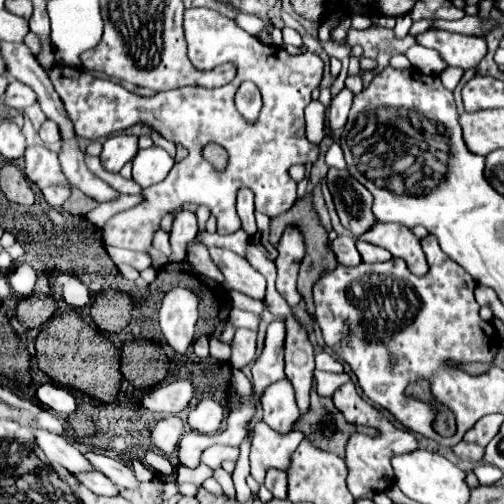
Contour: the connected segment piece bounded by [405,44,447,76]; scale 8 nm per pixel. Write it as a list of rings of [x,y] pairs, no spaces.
[[[413,44],[413,46],[407,50],[405,56],[409,58],[411,66],[417,68],[419,72],[423,72],[423,74],[433,74],[433,76],[437,76],[437,74],[441,74],[441,72],[445,70],[445,66],[447,66],[447,64],[441,60],[441,56],[437,56],[437,52],[429,50],[429,48],[423,48],[423,46],[419,46],[419,44]]]

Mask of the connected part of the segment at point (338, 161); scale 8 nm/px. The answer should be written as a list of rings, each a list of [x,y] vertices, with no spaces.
[[[339,144],[329,146],[329,150],[325,154],[325,162],[327,162],[329,168],[337,168],[337,170],[343,170],[345,168],[345,158],[343,158],[343,152],[341,152]]]

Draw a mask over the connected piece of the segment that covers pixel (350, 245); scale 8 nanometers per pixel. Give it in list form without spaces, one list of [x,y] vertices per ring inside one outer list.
[[[337,236],[331,242],[331,250],[333,250],[337,262],[343,264],[343,266],[357,266],[361,262],[361,256],[355,248],[355,238],[353,236]]]

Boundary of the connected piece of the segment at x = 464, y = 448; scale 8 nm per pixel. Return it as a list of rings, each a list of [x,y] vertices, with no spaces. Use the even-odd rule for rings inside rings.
[[[461,442],[457,446],[453,446],[453,452],[457,454],[457,458],[461,460],[469,460],[469,462],[481,462],[483,460],[483,454],[485,454],[485,448],[483,446],[477,446],[477,444],[469,444],[469,442]]]

